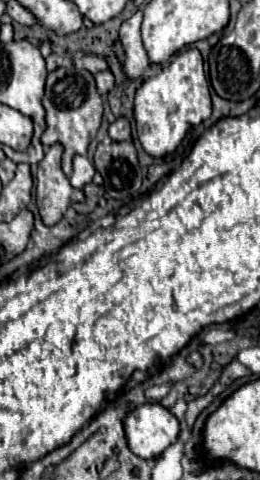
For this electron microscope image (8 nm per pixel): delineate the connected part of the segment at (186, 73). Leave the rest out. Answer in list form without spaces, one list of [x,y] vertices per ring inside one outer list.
[[[198,49],[178,53],[166,69],[146,79],[136,91],[134,101],[136,131],[144,151],[152,157],[164,157],[166,153],[172,153],[184,139],[186,131],[194,125],[200,125],[211,114],[210,83],[202,69],[202,55]]]

